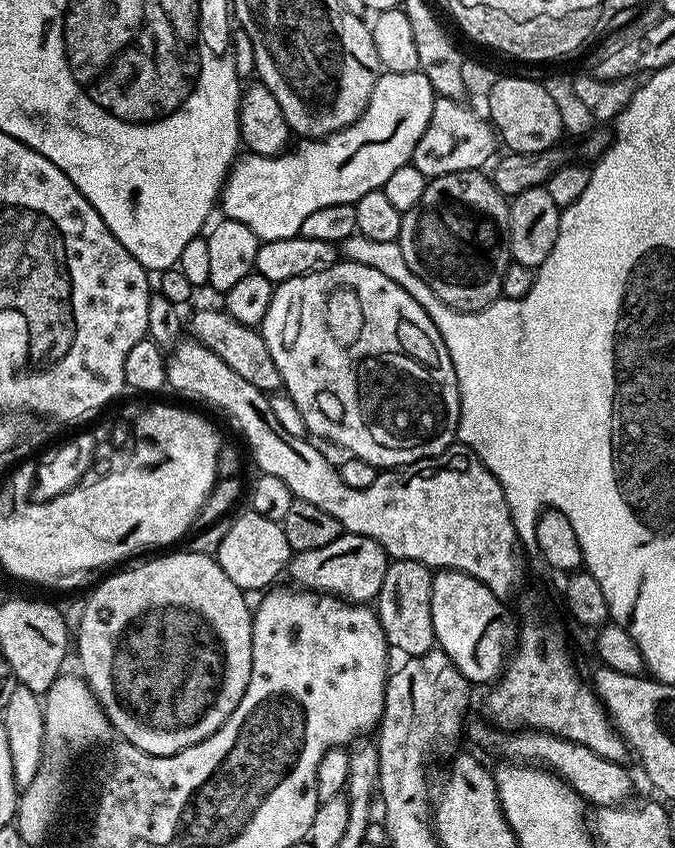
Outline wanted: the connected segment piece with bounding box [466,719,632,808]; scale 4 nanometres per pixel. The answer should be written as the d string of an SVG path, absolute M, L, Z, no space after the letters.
M483 719L476 720L467 725L467 735L472 735L472 740L476 744L481 744L484 748L500 748L500 752L505 757L505 761L511 762L517 766L543 766L550 772L556 773L561 780L565 780L568 785L576 791L589 805L596 808L610 808L613 806L623 806L629 803L632 792L632 780L628 777L628 772L623 767L623 763L615 760L607 760L598 754L594 754L594 750L590 750L590 746L578 746L578 742L570 742L566 738L558 738L554 734L546 734L545 732L534 732L525 730L522 732L508 732L497 730L491 723L485 722Z

